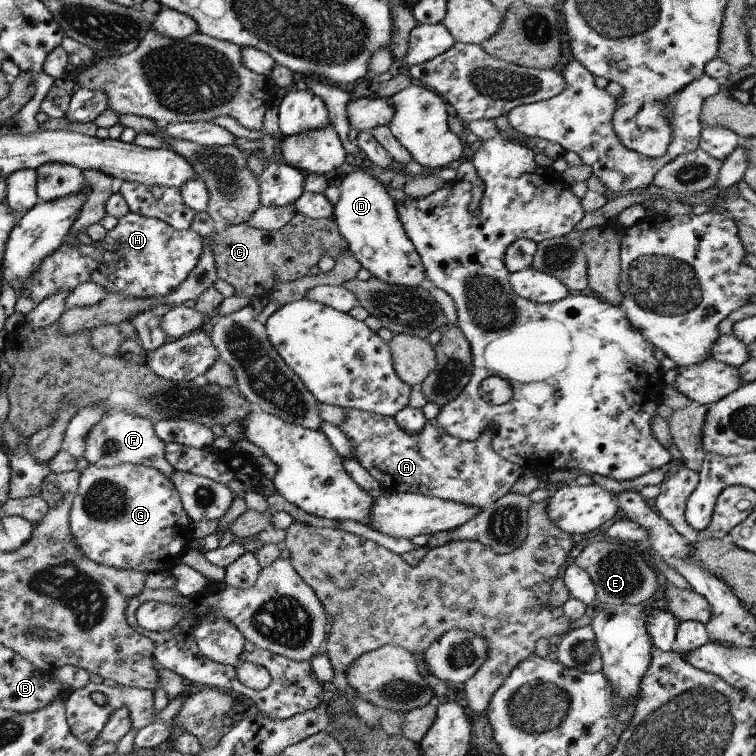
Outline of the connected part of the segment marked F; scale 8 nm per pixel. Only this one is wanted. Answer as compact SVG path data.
M123 410L105 414L87 432L83 458L89 462L89 465L95 465L99 468L111 468L112 466L121 465L154 468L169 480L169 476L173 474L174 470L165 458L165 444L155 436L153 425L146 418L123 412Z

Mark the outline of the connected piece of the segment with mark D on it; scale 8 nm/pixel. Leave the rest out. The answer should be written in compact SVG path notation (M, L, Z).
M369 168L363 172L351 172L339 182L339 200L332 206L332 218L348 250L370 276L390 285L419 288L426 277L419 255L405 234L395 201Z

